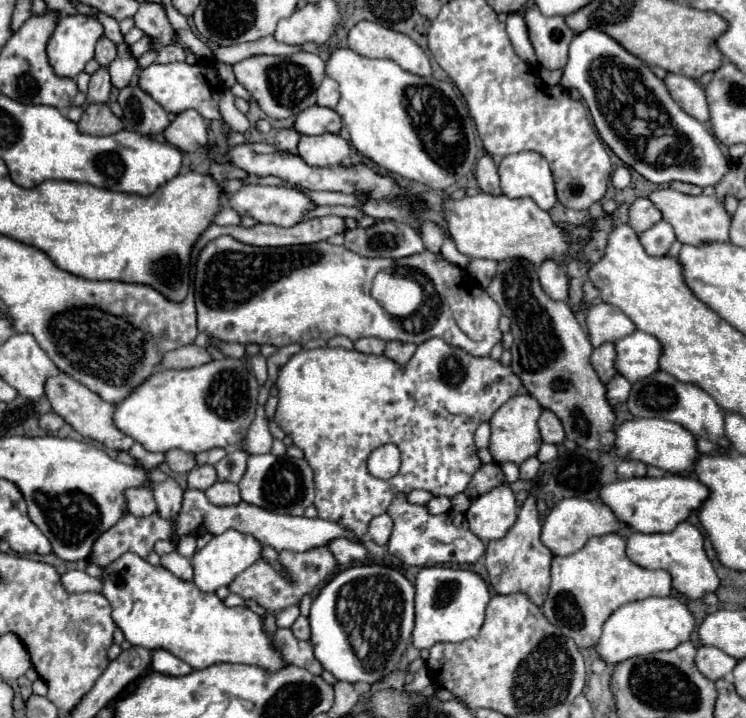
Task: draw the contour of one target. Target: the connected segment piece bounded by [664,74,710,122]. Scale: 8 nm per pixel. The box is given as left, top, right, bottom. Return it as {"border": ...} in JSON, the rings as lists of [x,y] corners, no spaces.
{"border":[[[668,74],[664,78],[664,84],[668,86],[668,90],[672,92],[672,98],[680,104],[680,108],[686,114],[696,118],[698,122],[708,122],[710,120],[704,90],[700,88],[700,84],[696,80],[680,76],[680,74]]]}

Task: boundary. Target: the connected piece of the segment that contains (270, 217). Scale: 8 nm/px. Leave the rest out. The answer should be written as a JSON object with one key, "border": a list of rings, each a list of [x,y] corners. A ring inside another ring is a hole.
{"border":[[[246,184],[242,186],[236,194],[228,198],[228,204],[238,212],[256,218],[262,224],[274,224],[274,226],[296,226],[304,220],[306,212],[310,212],[316,204],[310,200],[308,194],[296,188],[286,188],[286,186],[260,186],[260,184]]]}

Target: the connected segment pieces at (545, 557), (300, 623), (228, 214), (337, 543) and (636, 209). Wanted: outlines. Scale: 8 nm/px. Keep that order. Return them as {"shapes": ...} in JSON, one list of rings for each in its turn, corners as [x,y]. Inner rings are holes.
{"shapes":[[[[530,494],[526,502],[522,504],[518,512],[516,524],[510,528],[510,532],[500,538],[492,540],[486,546],[486,570],[490,576],[490,582],[498,594],[514,594],[514,592],[524,592],[530,596],[532,602],[538,606],[544,604],[544,596],[548,594],[550,588],[550,562],[552,562],[552,552],[540,544],[540,514],[536,508],[536,496]]],[[[298,616],[296,622],[290,626],[290,630],[294,632],[294,636],[298,640],[308,640],[310,638],[310,626],[308,626],[308,620],[304,616]]],[[[222,206],[220,214],[216,216],[214,222],[218,222],[218,224],[240,224],[240,220],[242,220],[242,216],[236,216],[236,212],[232,212],[232,208]]],[[[332,540],[332,544],[328,544],[328,550],[336,556],[342,568],[366,560],[366,548],[356,540]]],[[[638,198],[638,200],[630,206],[628,216],[630,216],[630,226],[632,226],[636,232],[642,232],[642,230],[650,228],[652,224],[656,224],[656,222],[662,218],[662,212],[652,204],[652,200],[648,200],[648,198]]]]}

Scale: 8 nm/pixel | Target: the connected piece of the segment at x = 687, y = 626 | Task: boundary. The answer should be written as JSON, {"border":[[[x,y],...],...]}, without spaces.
{"border":[[[674,596],[666,598],[646,598],[640,602],[630,602],[620,606],[612,612],[612,616],[602,626],[602,636],[596,642],[598,656],[608,664],[624,662],[632,656],[640,654],[652,654],[660,650],[672,650],[680,642],[686,642],[690,638],[690,632],[694,630],[694,616],[686,608],[684,602],[676,600]]]}

